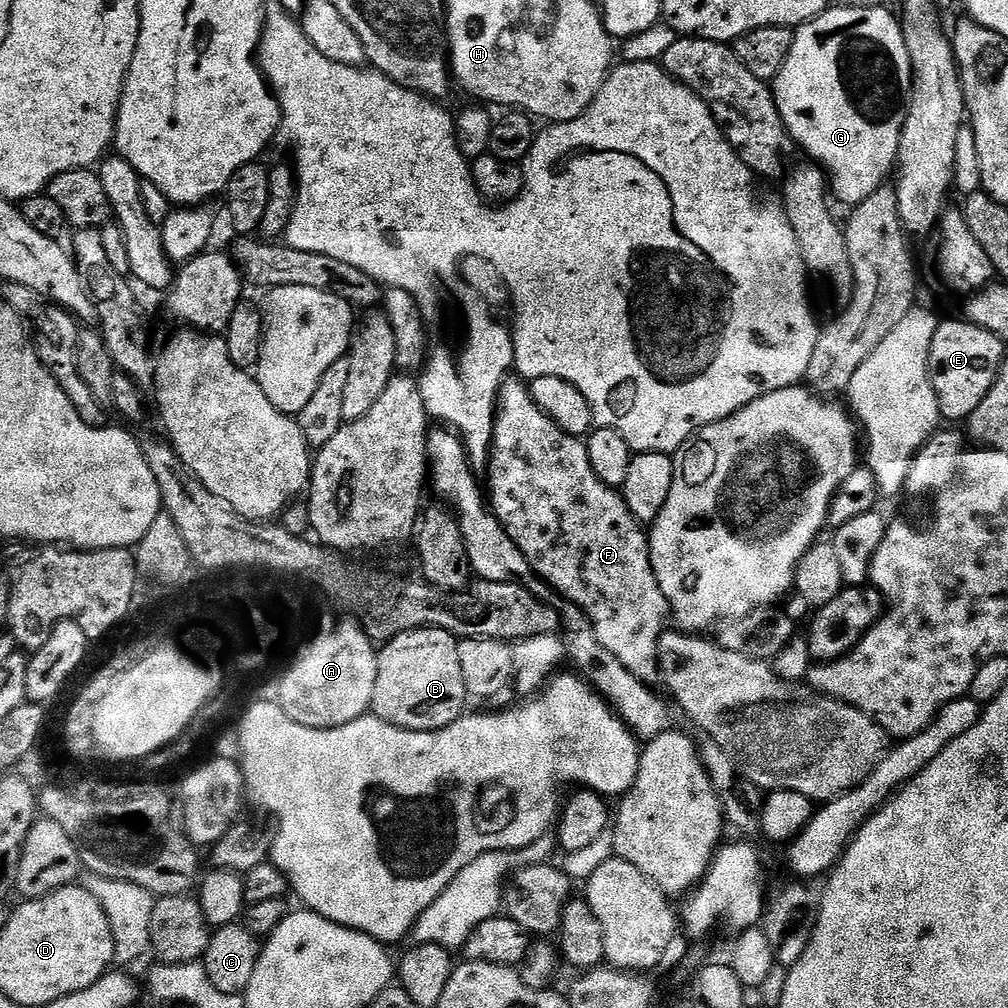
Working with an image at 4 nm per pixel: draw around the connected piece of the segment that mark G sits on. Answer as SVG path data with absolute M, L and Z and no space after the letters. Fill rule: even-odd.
M829 7L822 15L816 16L812 20L807 20L795 29L790 54L782 66L782 70L776 75L775 80L771 81L770 87L772 96L776 99L778 114L784 123L784 129L792 137L792 143L797 149L801 148L808 156L813 156L815 163L826 173L830 181L831 191L836 191L836 196L847 206L861 204L870 194L874 194L880 188L885 187L884 180L897 167L900 154L900 139L904 129L904 113L908 111L906 97L909 95L912 86L912 63L908 54L908 47L904 41L904 29L901 21L896 20L886 10L887 7L878 8L837 8Z

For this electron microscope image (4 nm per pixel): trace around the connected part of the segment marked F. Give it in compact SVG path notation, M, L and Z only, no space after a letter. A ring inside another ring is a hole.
M505 379L504 384L500 388L500 397L496 400L496 417L492 427L492 451L488 454L488 466L486 469L486 477L488 476L486 492L490 497L492 513L499 518L500 525L504 527L506 534L514 542L514 546L518 546L518 550L522 550L522 554L526 554L526 562L530 562L530 566L534 569L536 575L541 576L556 591L557 597L564 599L565 596L574 607L581 608L588 615L588 620L592 623L591 635L597 643L605 647L611 654L614 654L615 658L618 658L622 665L626 666L626 670L630 674L634 674L634 677L640 679L642 683L649 686L659 685L661 683L660 665L656 651L658 650L660 635L666 630L664 619L666 621L669 619L670 609L666 594L662 594L662 586L658 586L658 578L654 574L649 533L645 531L640 521L634 518L634 514L630 514L623 495L617 489L606 486L594 474L594 468L590 466L588 458L587 443L581 437L566 434L546 413L538 410L534 398L528 392L528 384L523 379L512 379Z

